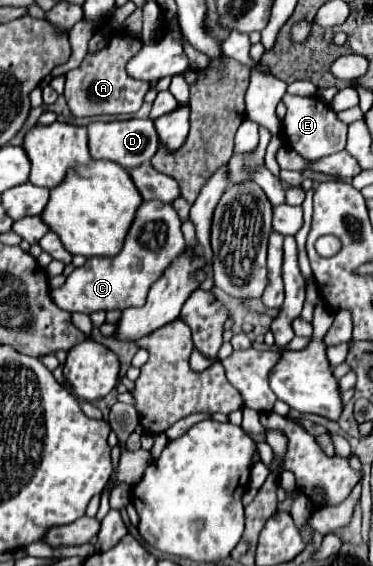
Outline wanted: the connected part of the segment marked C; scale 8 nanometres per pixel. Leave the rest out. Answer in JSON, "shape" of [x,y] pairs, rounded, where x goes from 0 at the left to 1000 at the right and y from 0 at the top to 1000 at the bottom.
{"shape":[[[421,352],[383,355],[346,401],[324,447],[308,454],[239,454],[223,472],[201,475],[180,489],[180,500],[169,507],[137,514],[137,525],[164,546],[233,557],[244,557],[249,549],[383,542],[399,507],[432,489],[432,479],[442,479],[442,472],[453,472],[453,465],[485,447],[485,436],[496,436],[496,422],[475,373],[453,359],[432,359]]]}

